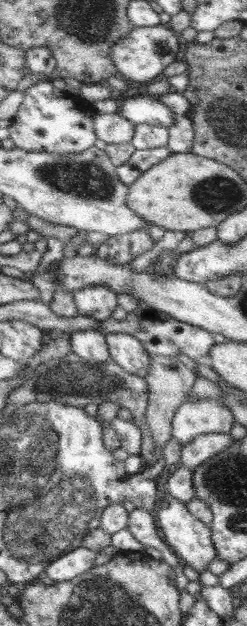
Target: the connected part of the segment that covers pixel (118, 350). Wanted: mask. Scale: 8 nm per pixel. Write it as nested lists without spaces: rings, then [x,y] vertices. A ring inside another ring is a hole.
[[[107,333],[105,335],[109,355],[113,363],[122,367],[127,373],[147,378],[151,371],[151,354],[143,344],[126,333]]]

